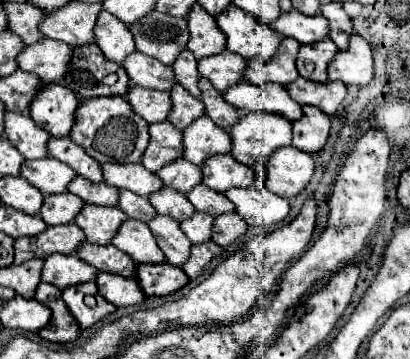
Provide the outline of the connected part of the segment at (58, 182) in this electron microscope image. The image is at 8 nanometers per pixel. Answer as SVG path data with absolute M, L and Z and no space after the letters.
M46 157L36 161L24 161L22 177L44 195L60 195L68 191L68 183L76 177L76 173L62 161Z

